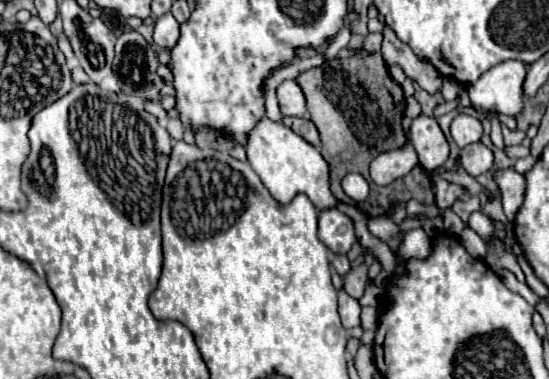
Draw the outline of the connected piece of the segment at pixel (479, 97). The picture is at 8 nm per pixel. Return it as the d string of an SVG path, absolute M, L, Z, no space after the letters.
M505 61L497 67L491 67L467 87L473 105L501 113L507 117L517 117L523 111L525 103L525 83L527 65L517 61Z

